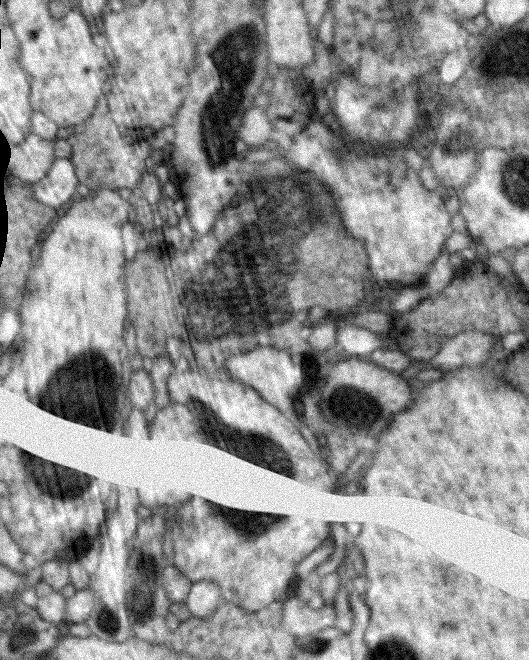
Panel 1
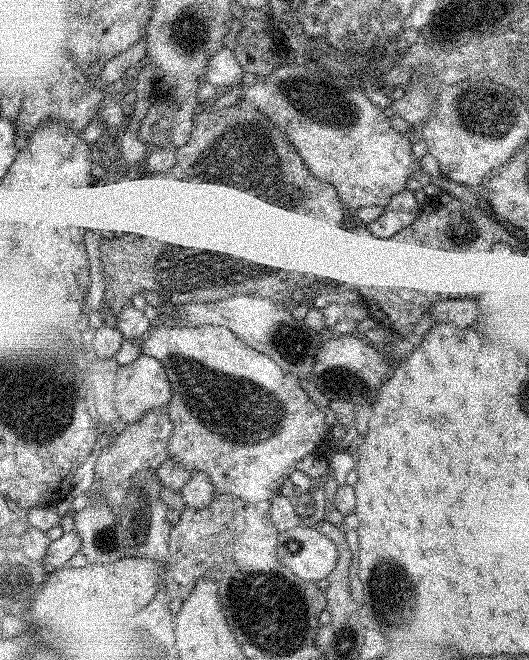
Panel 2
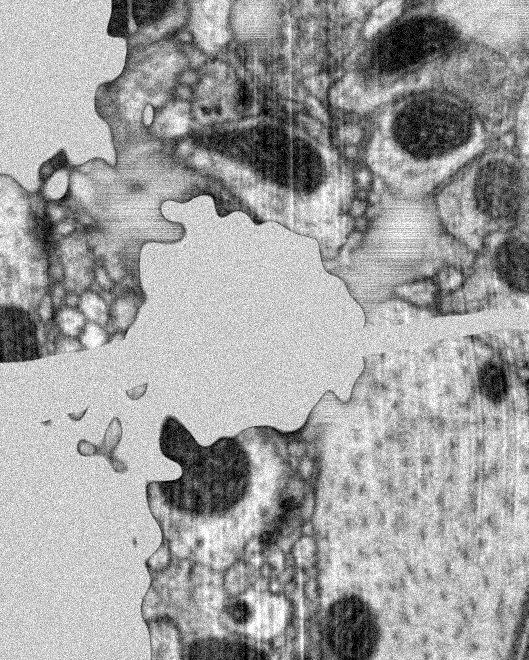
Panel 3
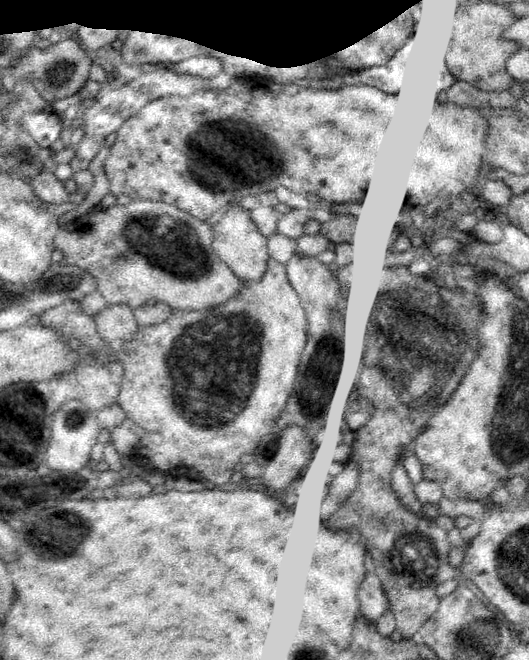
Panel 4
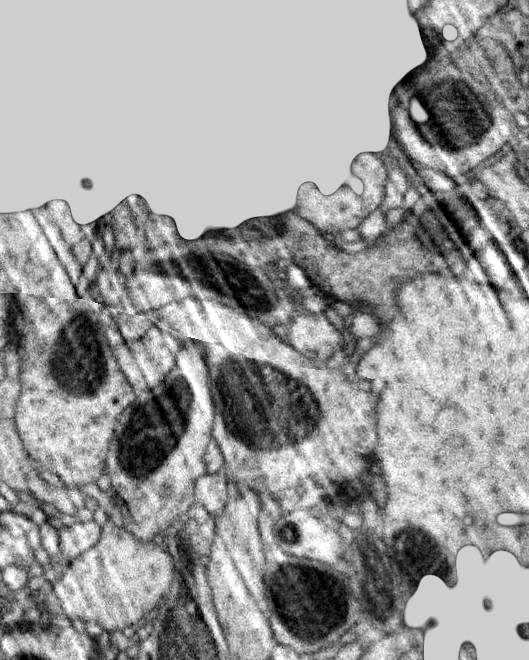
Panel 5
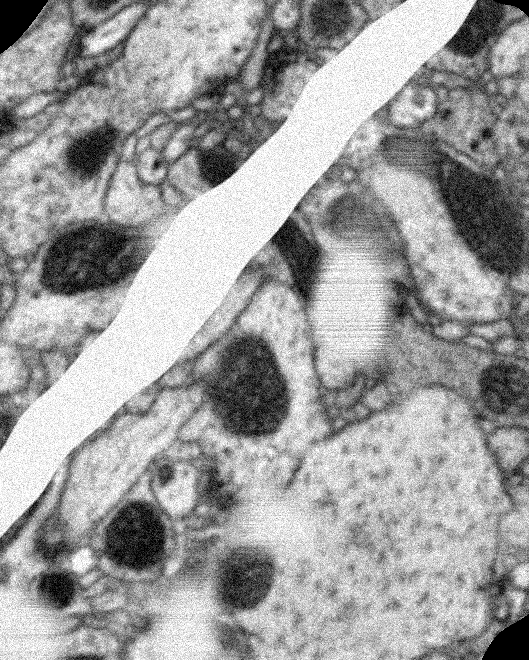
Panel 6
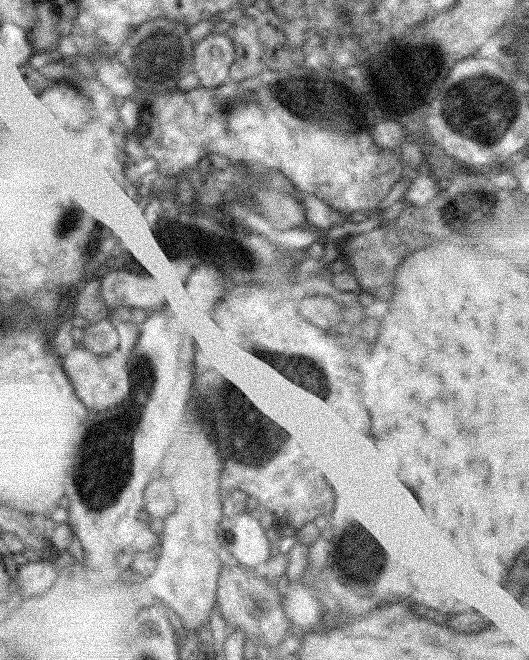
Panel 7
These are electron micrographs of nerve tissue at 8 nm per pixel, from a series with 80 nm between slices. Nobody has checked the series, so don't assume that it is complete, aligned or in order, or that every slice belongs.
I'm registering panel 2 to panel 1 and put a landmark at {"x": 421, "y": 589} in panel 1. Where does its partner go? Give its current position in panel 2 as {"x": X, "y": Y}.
{"x": 409, "y": 524}

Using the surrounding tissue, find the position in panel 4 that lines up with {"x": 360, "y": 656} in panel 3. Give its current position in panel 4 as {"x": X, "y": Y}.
{"x": 25, "y": 549}

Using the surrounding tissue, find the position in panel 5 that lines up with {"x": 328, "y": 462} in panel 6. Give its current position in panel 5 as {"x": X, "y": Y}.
{"x": 393, "y": 415}

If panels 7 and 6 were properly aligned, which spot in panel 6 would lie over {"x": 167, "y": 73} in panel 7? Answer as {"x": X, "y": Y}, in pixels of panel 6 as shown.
{"x": 323, "y": 37}

